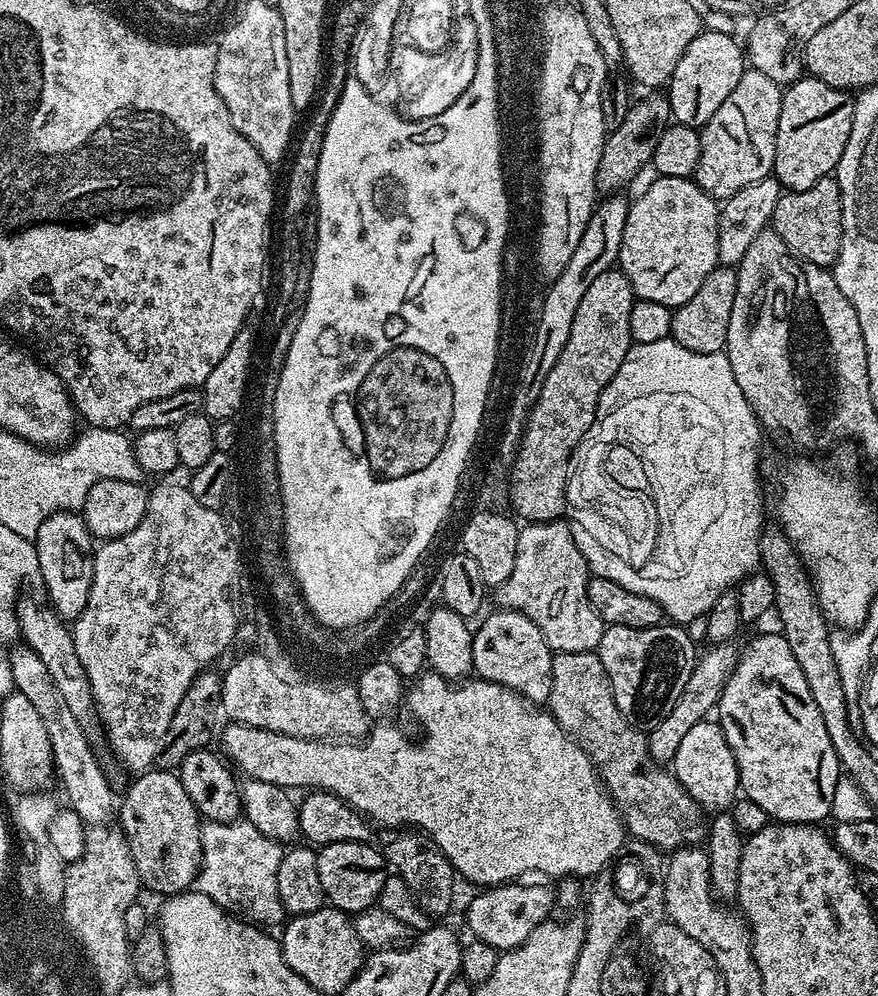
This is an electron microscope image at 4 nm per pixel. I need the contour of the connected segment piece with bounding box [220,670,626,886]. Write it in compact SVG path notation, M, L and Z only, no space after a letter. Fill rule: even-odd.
M431 670L425 671L415 681L416 684L407 689L406 705L414 715L420 719L424 727L424 741L421 744L411 744L398 729L388 722L371 729L359 742L329 742L328 740L300 740L290 734L278 734L261 728L251 728L248 724L228 722L221 734L220 740L224 743L223 755L233 765L237 764L245 773L247 779L258 782L274 782L274 786L295 790L323 790L333 792L338 798L342 798L361 816L367 818L373 825L381 824L384 828L400 830L407 826L412 830L419 830L429 836L442 850L442 854L450 861L457 877L465 876L476 886L495 886L505 882L515 881L523 872L541 872L544 876L556 876L555 878L587 878L595 877L605 871L604 863L623 849L626 844L626 829L620 811L612 803L612 797L602 787L600 777L596 769L592 767L592 760L572 741L558 726L558 722L547 711L533 706L525 701L524 697L517 696L509 688L495 684L489 680L468 678L463 682L446 680Z

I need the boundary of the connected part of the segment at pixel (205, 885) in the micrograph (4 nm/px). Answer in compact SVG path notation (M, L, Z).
M243 818L229 824L208 822L200 829L200 872L196 876L195 891L206 894L229 916L257 926L283 925L286 913L278 894L278 862L285 849L281 841L266 838L262 830L254 830Z

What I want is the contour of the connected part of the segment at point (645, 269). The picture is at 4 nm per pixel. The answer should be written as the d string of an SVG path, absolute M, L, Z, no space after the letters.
M656 176L653 184L628 205L626 226L622 230L622 246L618 267L626 274L636 300L662 302L673 310L681 308L706 282L706 274L718 267L718 226L720 208L713 197L706 195L695 179L683 176Z

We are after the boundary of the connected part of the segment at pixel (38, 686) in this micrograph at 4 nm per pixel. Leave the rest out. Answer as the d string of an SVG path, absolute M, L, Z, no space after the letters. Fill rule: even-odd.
M20 646L20 649L9 655L9 664L15 691L29 699L50 737L54 770L57 779L62 782L69 807L82 818L85 825L108 824L116 810L116 797L114 798L110 784L92 752L92 744L69 711L42 660L27 647Z

